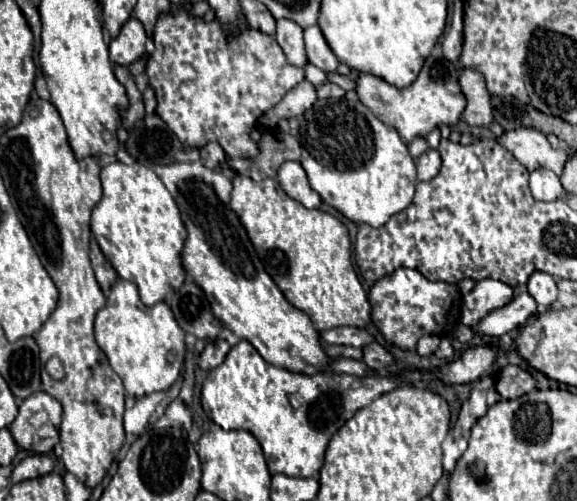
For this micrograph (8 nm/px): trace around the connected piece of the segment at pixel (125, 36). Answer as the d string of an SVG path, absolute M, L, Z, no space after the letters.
M131 16L109 44L109 56L113 64L129 66L145 54L145 30L143 24Z

